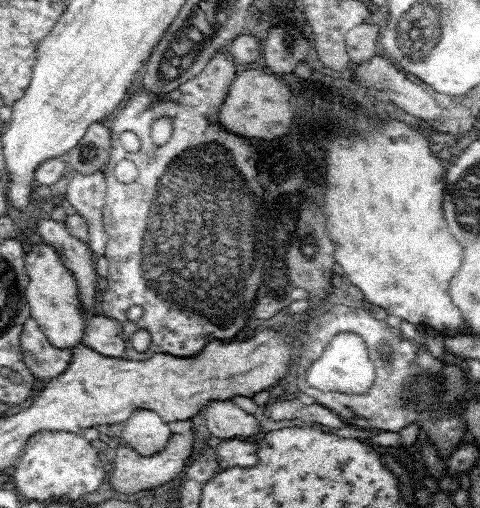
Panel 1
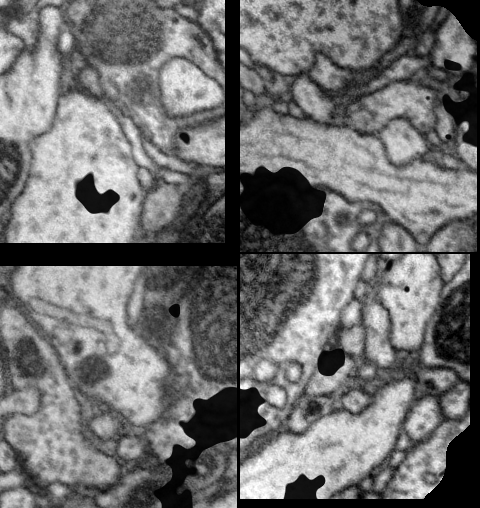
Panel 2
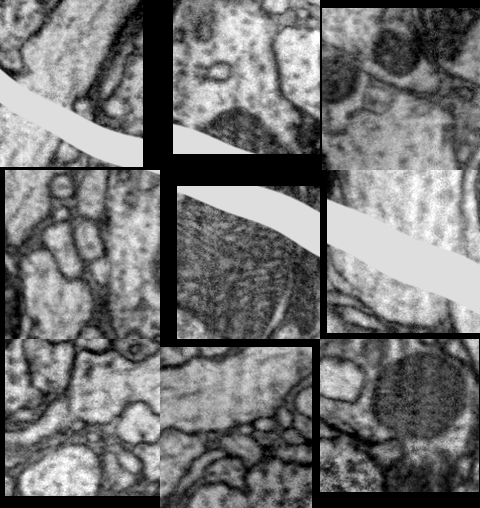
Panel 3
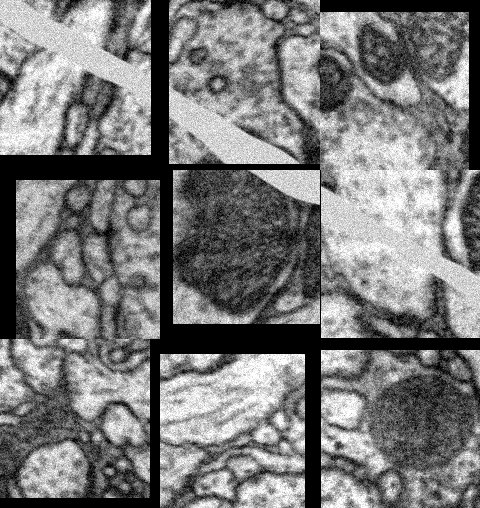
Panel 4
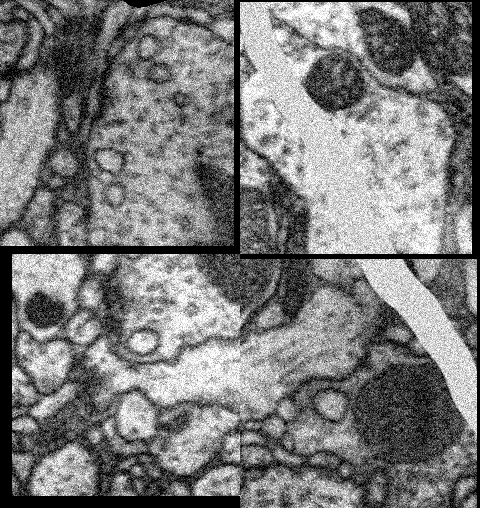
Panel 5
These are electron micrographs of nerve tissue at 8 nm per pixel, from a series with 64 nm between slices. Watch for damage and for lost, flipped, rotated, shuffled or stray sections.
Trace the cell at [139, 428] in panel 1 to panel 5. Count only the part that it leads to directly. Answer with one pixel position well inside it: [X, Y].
[137, 421]

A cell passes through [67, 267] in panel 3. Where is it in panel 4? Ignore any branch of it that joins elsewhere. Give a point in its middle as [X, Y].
[66, 248]

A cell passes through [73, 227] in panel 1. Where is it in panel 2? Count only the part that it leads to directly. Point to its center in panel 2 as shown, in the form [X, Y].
[352, 340]

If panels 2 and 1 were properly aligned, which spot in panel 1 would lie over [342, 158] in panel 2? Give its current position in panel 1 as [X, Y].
[189, 386]

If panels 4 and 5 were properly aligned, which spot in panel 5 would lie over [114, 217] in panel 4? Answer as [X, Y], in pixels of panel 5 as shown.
[89, 189]

